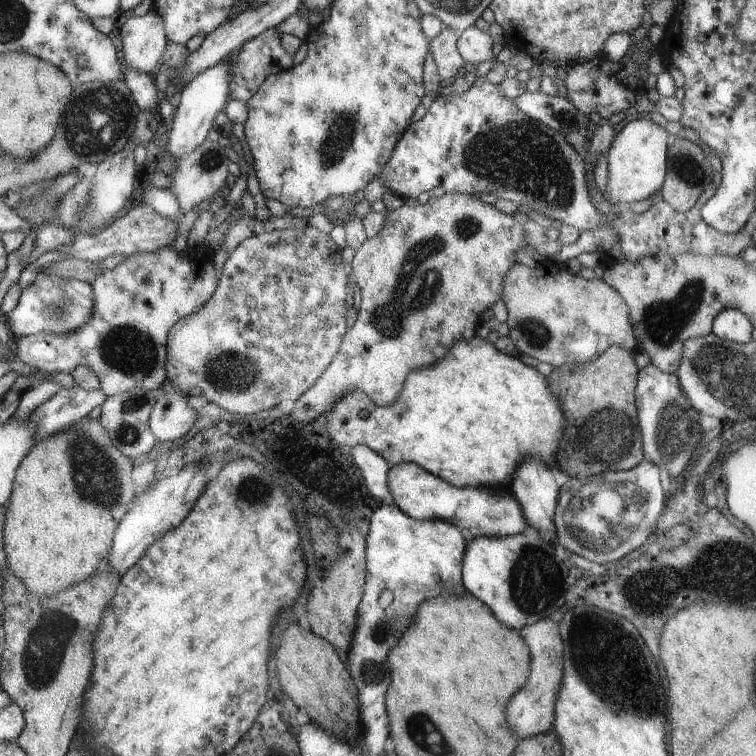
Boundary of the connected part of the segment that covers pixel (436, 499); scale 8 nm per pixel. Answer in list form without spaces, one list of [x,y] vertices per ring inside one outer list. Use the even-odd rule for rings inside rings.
[[[411,462],[389,467],[387,478],[392,504],[401,512],[420,521],[448,521],[462,530],[466,540],[478,536],[499,538],[530,531],[521,505],[506,487],[457,488]]]

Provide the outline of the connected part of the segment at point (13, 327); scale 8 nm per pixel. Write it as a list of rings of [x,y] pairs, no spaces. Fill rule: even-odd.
[[[40,269],[37,276],[30,278],[29,284],[21,290],[13,310],[10,310],[2,320],[7,324],[9,335],[15,338],[38,332],[63,334],[63,332],[76,331],[88,322],[94,302],[95,293],[90,283],[49,276]]]

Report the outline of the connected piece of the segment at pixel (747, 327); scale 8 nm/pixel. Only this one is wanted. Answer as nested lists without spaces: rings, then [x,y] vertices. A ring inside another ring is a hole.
[[[724,309],[712,320],[712,333],[720,339],[727,339],[737,344],[751,340],[752,323],[737,309]]]

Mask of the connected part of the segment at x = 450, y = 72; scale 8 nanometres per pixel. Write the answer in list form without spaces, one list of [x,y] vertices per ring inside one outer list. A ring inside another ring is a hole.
[[[443,28],[431,41],[431,51],[437,74],[443,83],[455,78],[457,70],[463,67],[464,60],[457,50],[457,31],[452,28]]]

